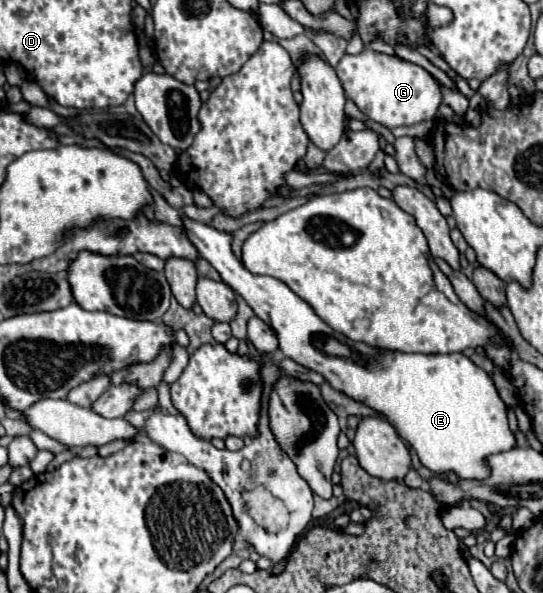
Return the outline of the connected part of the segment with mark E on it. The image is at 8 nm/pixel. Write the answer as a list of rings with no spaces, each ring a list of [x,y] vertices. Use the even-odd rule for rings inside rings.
[[[185,219],[185,231],[191,239],[191,243],[197,247],[199,255],[209,261],[221,275],[221,279],[235,291],[239,293],[249,307],[255,311],[255,315],[267,323],[277,339],[279,339],[279,349],[285,353],[285,357],[297,361],[299,365],[319,373],[325,377],[325,381],[335,387],[335,391],[341,391],[349,399],[355,399],[377,413],[381,413],[387,421],[393,423],[397,433],[405,443],[411,445],[411,449],[417,453],[419,461],[423,467],[427,467],[435,475],[445,475],[445,473],[455,473],[459,479],[477,479],[483,481],[487,475],[491,475],[491,467],[487,459],[495,453],[511,451],[517,447],[517,439],[513,431],[509,429],[507,421],[507,405],[499,397],[499,391],[491,377],[477,367],[467,355],[463,353],[447,353],[447,355],[409,355],[409,353],[399,353],[399,351],[379,351],[367,343],[351,341],[345,335],[333,331],[319,315],[315,315],[315,309],[297,297],[285,283],[273,277],[263,277],[263,275],[253,275],[249,273],[243,263],[233,255],[231,251],[231,235],[225,231],[217,231],[211,225],[197,223],[191,219]],[[327,339],[335,339],[339,343],[345,343],[351,349],[349,357],[335,357],[327,355],[323,351],[323,343]]]

